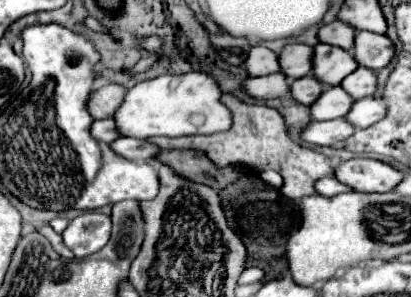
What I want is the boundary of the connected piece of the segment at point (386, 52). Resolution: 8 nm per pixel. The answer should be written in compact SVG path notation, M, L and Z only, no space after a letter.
M357 31L355 33L353 57L355 57L357 65L379 71L385 65L389 65L393 53L395 53L395 49L385 35L375 35L369 31Z

